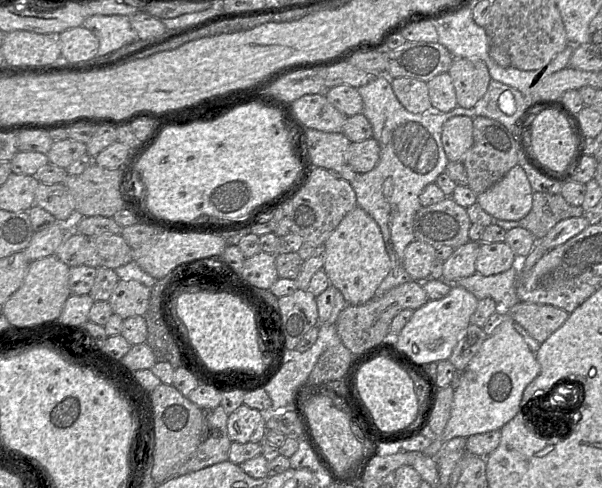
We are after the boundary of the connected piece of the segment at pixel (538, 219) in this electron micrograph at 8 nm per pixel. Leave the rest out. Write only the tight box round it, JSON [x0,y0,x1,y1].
[518,192,583,239]

